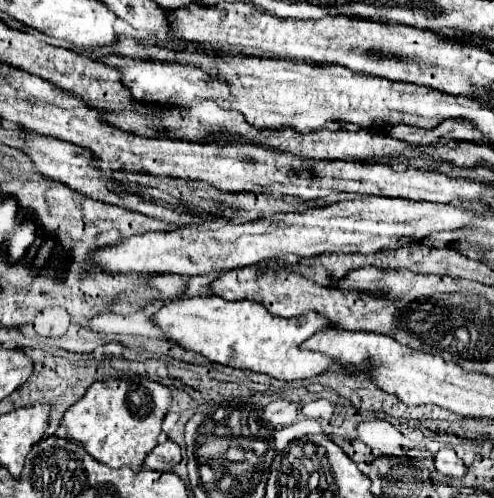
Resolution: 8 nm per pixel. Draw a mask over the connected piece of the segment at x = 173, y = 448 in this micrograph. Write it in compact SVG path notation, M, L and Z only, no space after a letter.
M173 441L159 443L145 459L145 467L155 471L171 471L181 461L181 447Z

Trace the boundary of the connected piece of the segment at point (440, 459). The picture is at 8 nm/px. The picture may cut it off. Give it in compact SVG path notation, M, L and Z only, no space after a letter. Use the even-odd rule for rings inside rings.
M439 449L439 453L435 455L435 467L443 475L451 475L451 477L459 477L459 479L465 475L465 465L453 449Z

